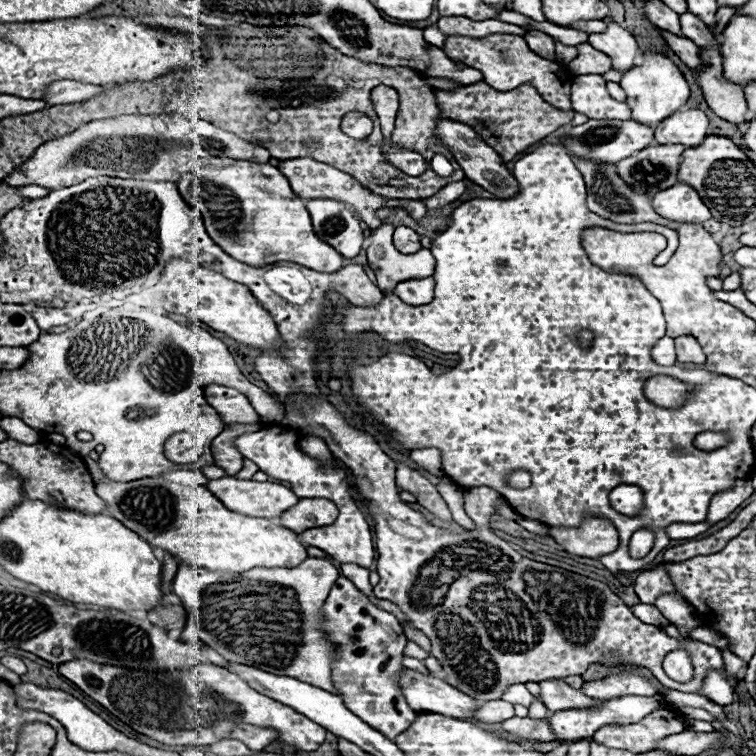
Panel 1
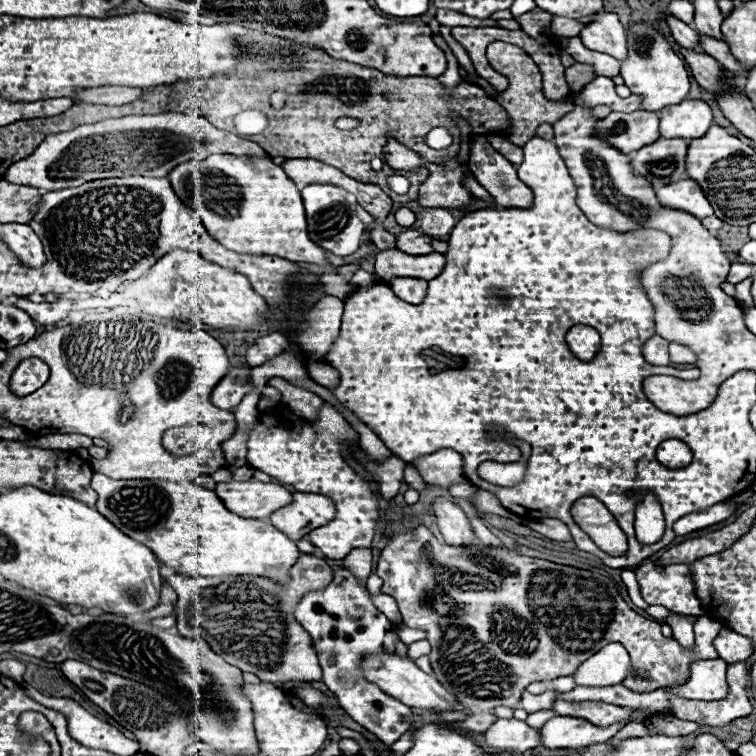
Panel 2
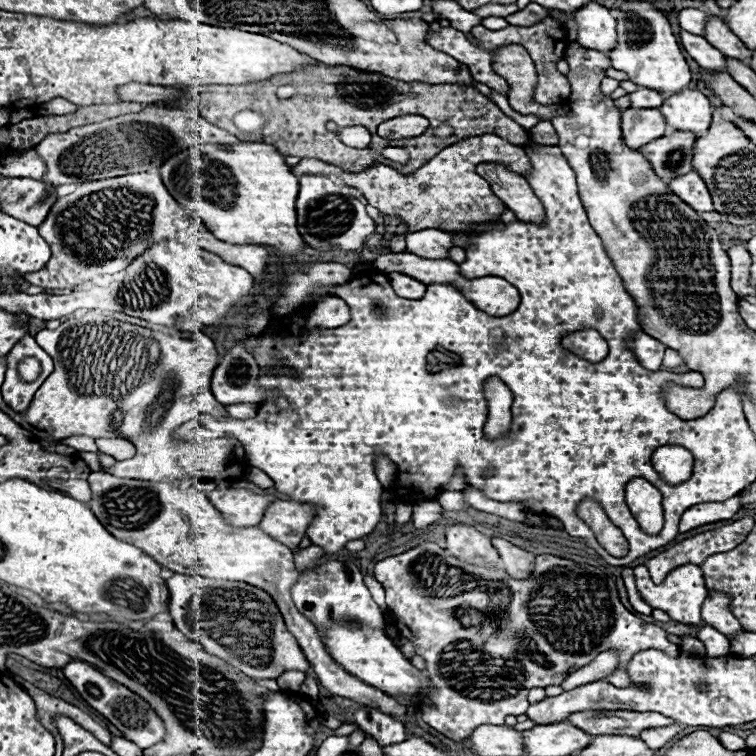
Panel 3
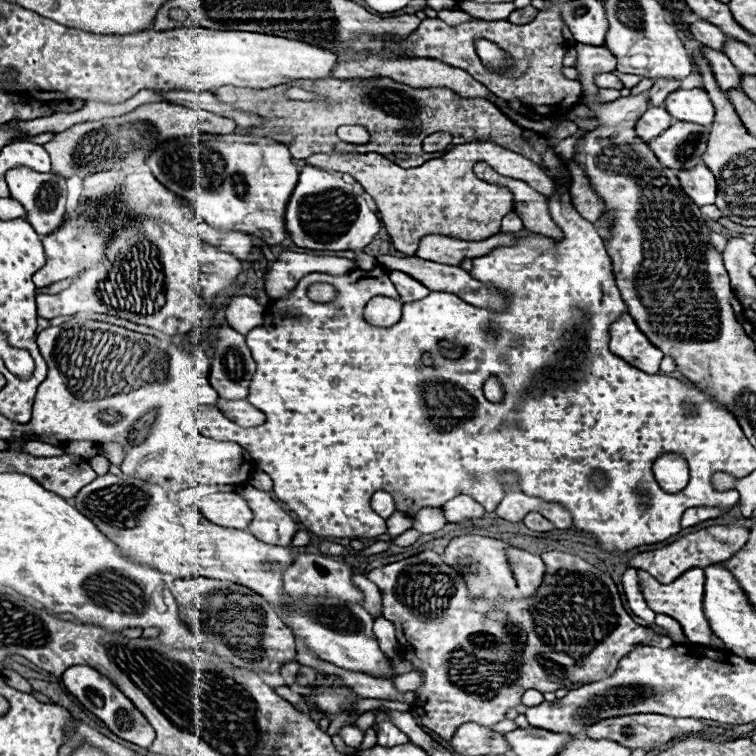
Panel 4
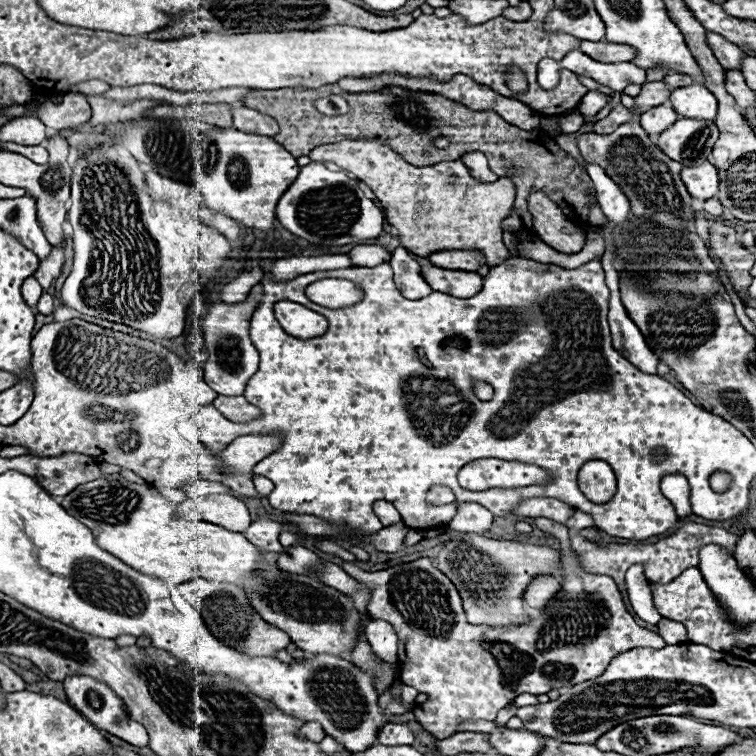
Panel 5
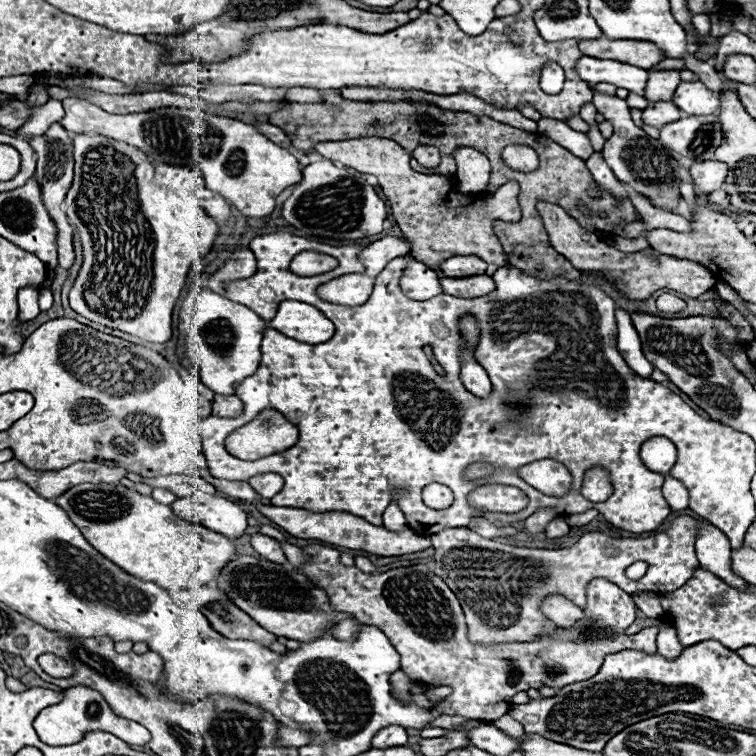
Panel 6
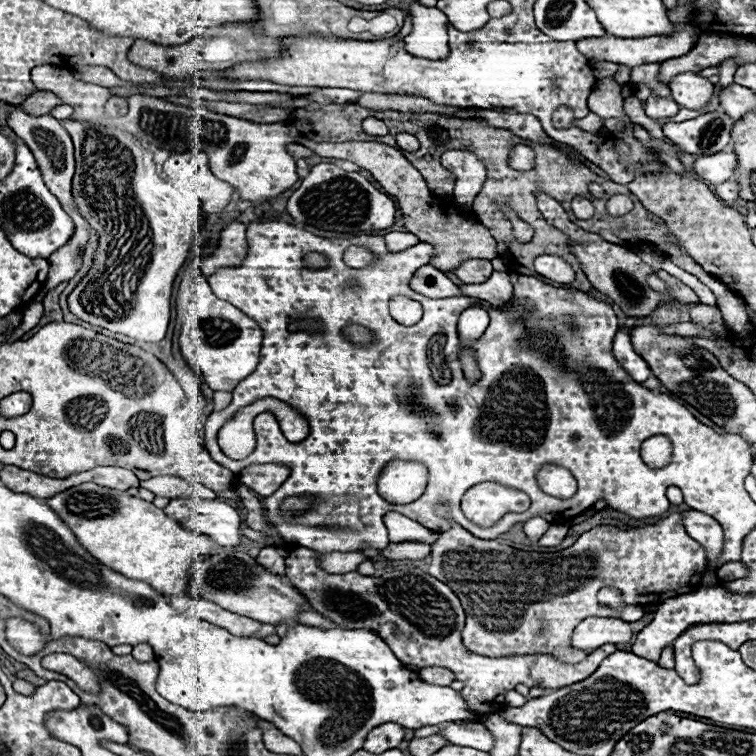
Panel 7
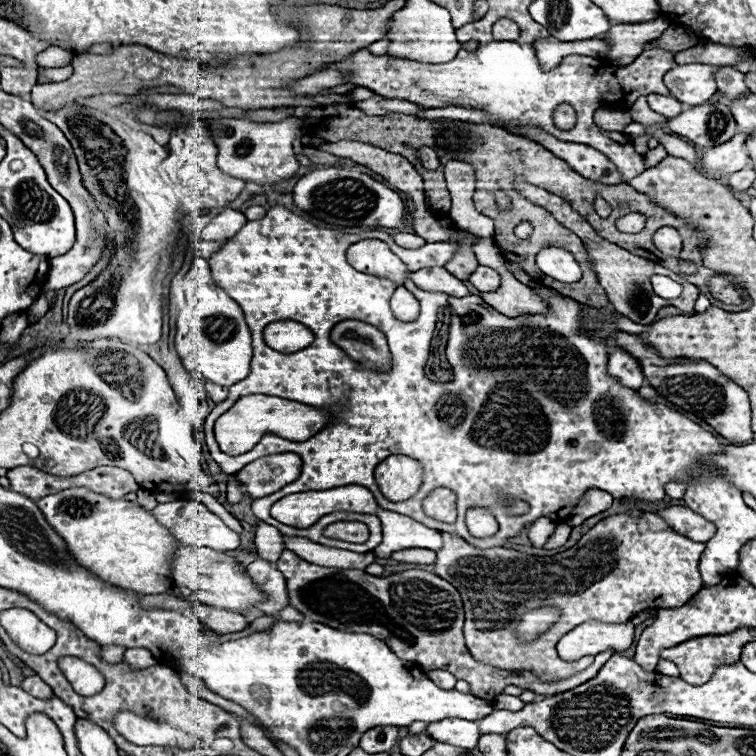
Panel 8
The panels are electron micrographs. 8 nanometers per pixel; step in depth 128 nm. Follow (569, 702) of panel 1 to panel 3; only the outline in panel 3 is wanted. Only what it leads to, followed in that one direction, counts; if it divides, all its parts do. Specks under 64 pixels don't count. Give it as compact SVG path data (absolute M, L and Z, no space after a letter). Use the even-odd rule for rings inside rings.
M606 710L574 712L568 722L582 728L590 736L618 734L618 736L640 736L642 730L670 726L676 720L660 716L658 712L628 712L628 710Z

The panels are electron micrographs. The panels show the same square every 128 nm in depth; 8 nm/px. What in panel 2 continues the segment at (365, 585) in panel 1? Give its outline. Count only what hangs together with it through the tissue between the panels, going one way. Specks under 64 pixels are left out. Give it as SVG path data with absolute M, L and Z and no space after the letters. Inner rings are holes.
M354 548L346 558L344 558L344 566L354 572L358 578L364 578L370 574L372 570L372 554L368 548ZM385 594L378 596L371 595L371 597L374 606L376 606L376 608L378 608L390 622L393 624L402 623L402 615L400 614L398 605L393 597Z

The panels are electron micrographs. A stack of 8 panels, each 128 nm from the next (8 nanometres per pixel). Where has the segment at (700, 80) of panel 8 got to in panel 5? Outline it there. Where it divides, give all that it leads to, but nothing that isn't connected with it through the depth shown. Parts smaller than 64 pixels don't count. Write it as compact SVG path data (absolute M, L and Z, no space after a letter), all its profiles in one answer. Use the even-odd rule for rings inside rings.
M702 84L676 88L670 96L670 102L674 110L686 118L696 118L696 120L716 118L716 98Z

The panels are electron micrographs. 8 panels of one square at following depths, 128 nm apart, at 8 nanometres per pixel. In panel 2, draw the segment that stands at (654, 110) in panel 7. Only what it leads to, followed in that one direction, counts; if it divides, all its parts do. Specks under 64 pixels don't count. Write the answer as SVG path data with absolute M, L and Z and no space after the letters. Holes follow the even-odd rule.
M612 112L598 122L598 134L610 140L614 148L624 154L632 154L660 138L660 118L656 112Z

